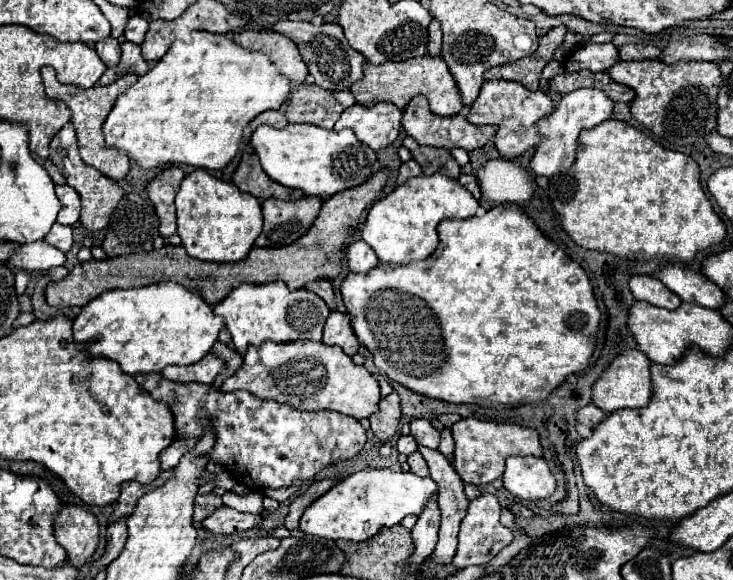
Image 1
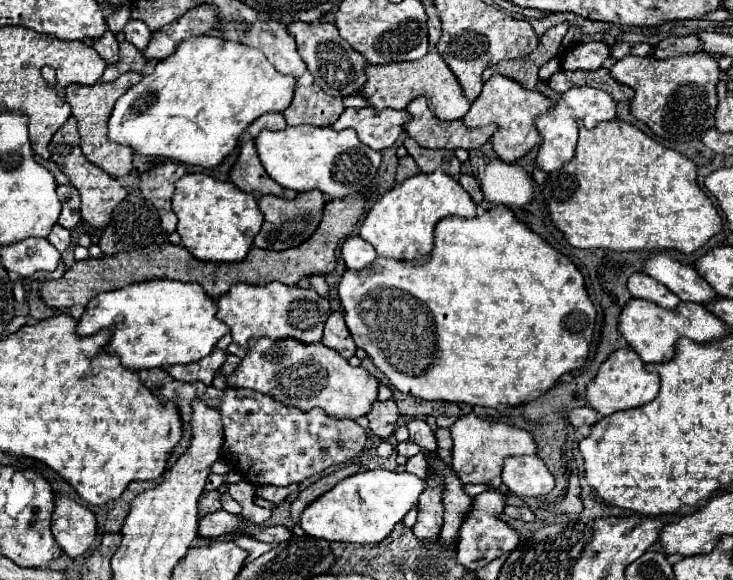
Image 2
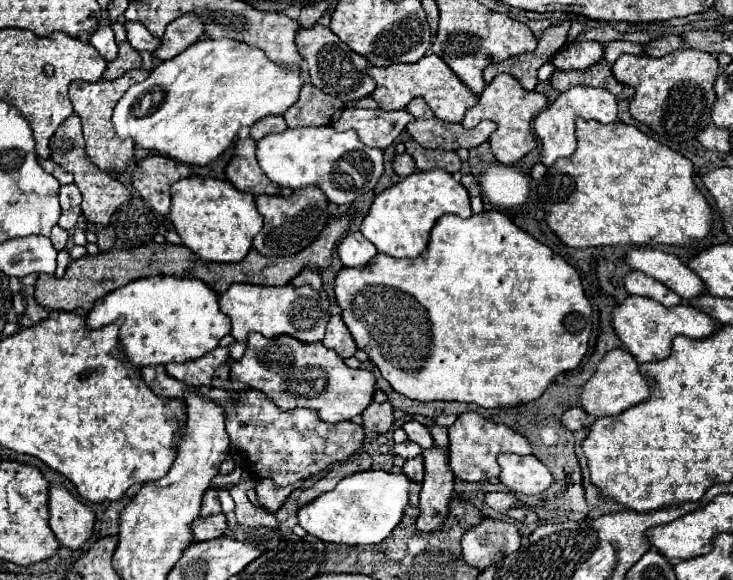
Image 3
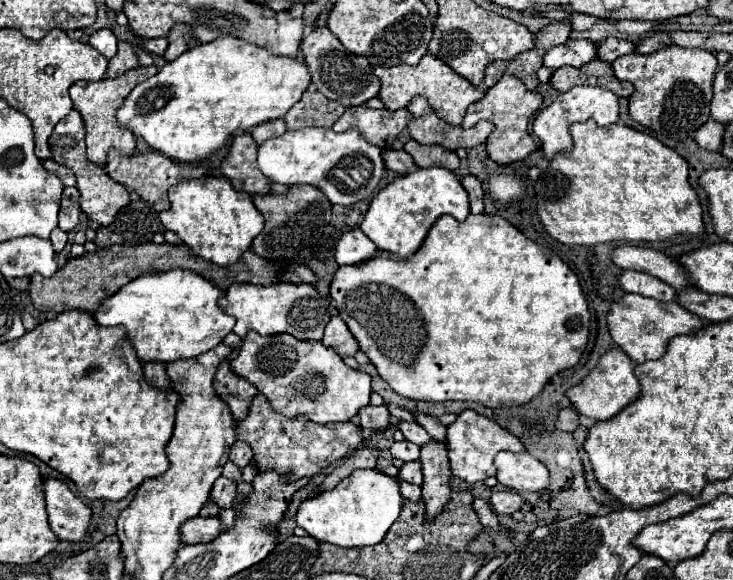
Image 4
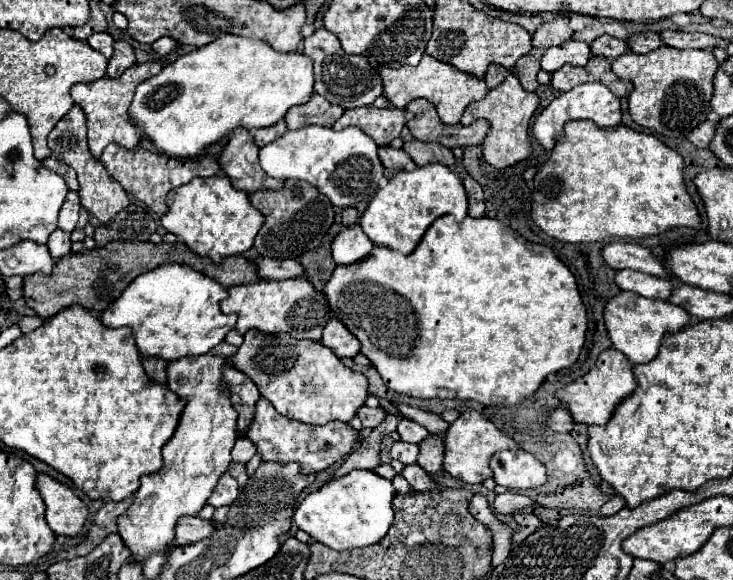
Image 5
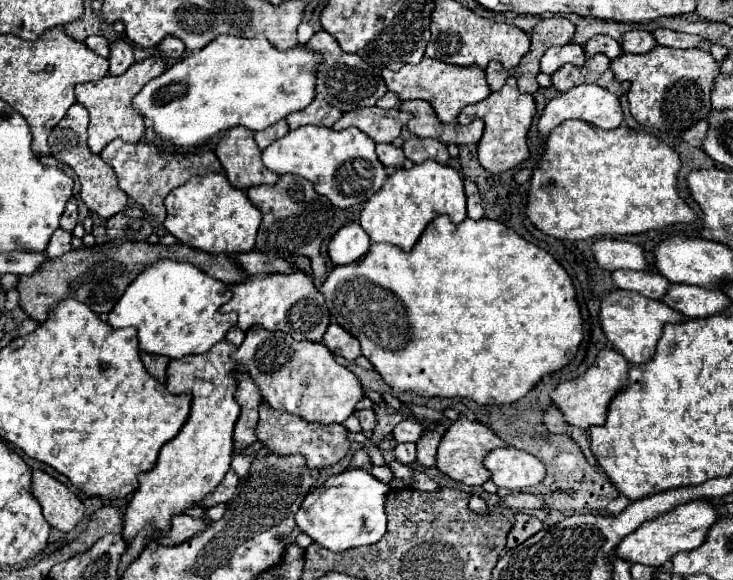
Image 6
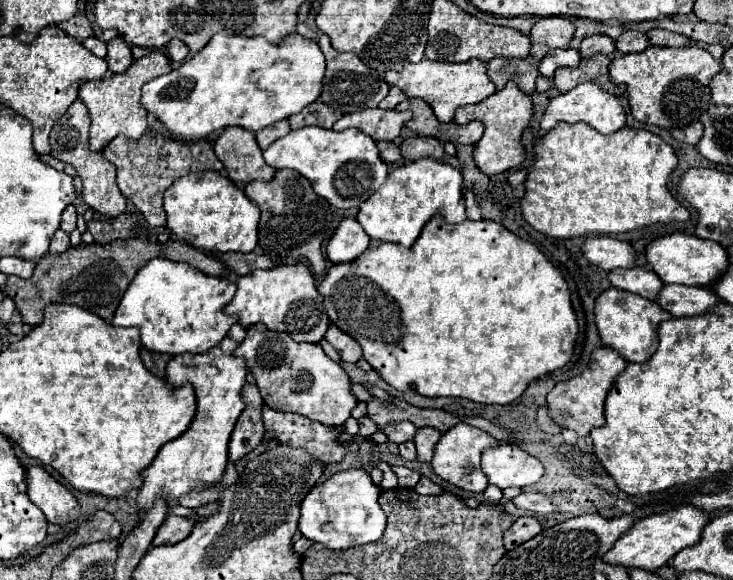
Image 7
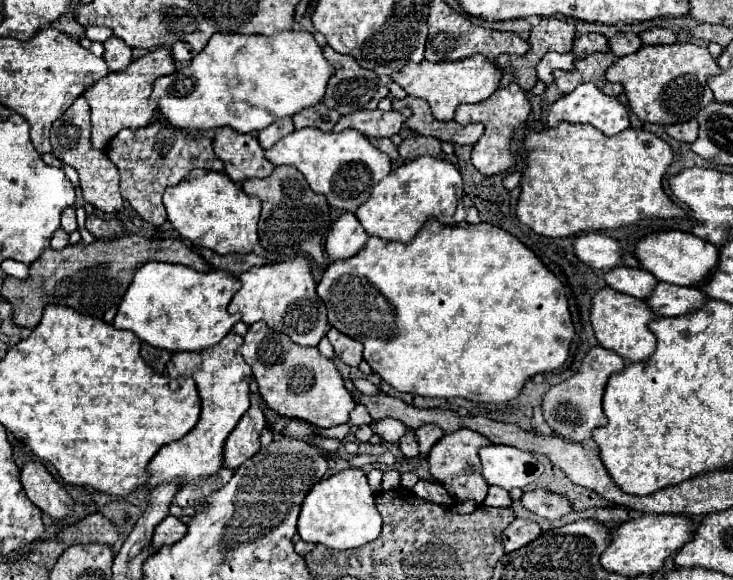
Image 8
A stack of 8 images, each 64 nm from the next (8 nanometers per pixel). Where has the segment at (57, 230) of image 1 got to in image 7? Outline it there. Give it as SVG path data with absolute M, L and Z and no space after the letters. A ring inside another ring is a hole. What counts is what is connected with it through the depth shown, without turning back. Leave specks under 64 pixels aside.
M58 230L50 242L50 252L52 254L62 254L66 252L70 246L70 236L64 232L64 230Z

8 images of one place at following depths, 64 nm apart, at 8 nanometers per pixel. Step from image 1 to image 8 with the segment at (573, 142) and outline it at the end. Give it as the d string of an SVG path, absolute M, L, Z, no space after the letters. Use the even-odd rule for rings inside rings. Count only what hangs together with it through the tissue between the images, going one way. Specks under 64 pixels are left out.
M580 84L574 92L558 98L552 106L550 106L550 112L548 112L548 120L546 120L546 126L552 128L552 126L558 126L560 122L570 122L590 124L594 128L598 128L602 134L606 136L614 136L622 130L626 130L630 126L628 122L628 112L626 108L612 96L606 96L602 90L598 90L594 84Z

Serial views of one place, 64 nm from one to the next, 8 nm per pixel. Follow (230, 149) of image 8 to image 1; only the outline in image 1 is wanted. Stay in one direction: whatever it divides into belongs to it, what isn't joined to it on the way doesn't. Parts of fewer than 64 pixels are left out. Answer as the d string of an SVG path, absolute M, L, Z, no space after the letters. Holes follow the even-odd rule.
M246 146L246 152L242 156L242 162L238 166L238 170L234 172L232 176L232 182L242 190L242 192L248 192L260 200L266 200L266 198L276 198L276 200L300 200L304 198L304 192L300 190L292 190L292 188L286 188L282 184L276 184L274 180L270 180L264 170L260 168L260 164L256 164L256 158L252 158L248 154L248 146Z

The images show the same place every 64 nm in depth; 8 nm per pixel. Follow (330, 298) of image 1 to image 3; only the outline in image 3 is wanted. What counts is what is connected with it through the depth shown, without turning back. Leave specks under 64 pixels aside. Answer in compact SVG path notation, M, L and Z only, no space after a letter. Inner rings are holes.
M306 270L306 272L302 272L300 276L296 276L294 280L292 280L292 284L294 286L312 286L316 292L324 292L324 284L322 284L322 278L320 278L320 274L316 272L316 270Z

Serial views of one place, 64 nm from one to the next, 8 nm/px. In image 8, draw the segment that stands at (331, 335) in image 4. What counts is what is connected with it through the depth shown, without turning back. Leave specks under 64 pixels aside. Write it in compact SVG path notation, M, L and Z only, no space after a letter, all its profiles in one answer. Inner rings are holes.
M330 328L326 338L334 346L334 352L342 362L346 362L348 366L358 366L362 362L362 344L360 342L338 332L336 328Z

